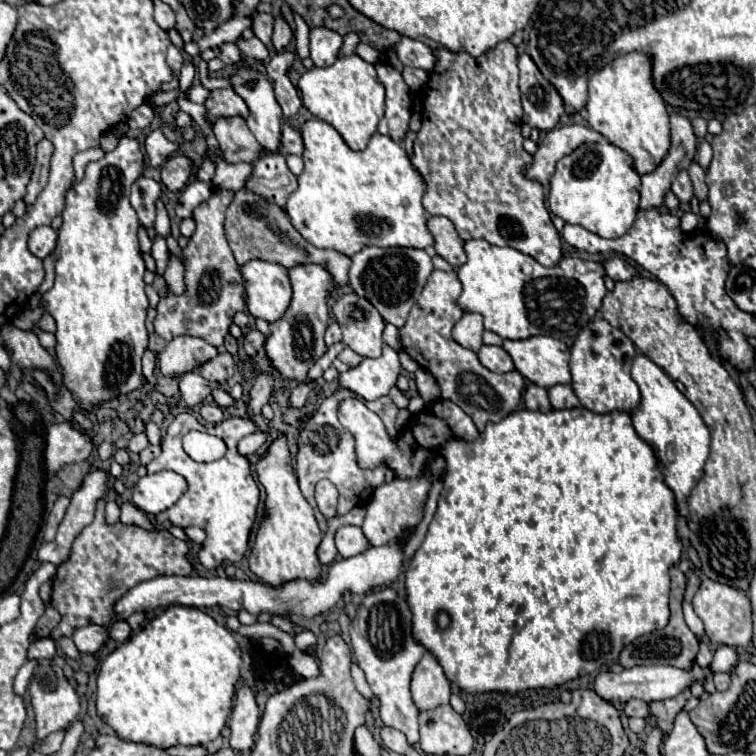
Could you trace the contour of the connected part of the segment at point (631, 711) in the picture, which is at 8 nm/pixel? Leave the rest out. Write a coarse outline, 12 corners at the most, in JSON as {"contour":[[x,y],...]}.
{"contour":[[644,700],[624,704],[624,714],[646,718],[648,704]]}

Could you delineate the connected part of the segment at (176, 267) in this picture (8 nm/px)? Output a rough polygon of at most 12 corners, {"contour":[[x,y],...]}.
{"contour":[[168,256],[164,280],[174,294],[184,292],[184,264]]}

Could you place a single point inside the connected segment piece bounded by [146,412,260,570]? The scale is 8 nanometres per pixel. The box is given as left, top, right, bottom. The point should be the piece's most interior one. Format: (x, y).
(222, 496)

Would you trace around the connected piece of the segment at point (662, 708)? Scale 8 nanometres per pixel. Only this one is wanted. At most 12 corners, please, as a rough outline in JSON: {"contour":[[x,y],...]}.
{"contour":[[690,690],[674,698],[652,702],[662,732],[670,732],[676,714],[690,698]]}

